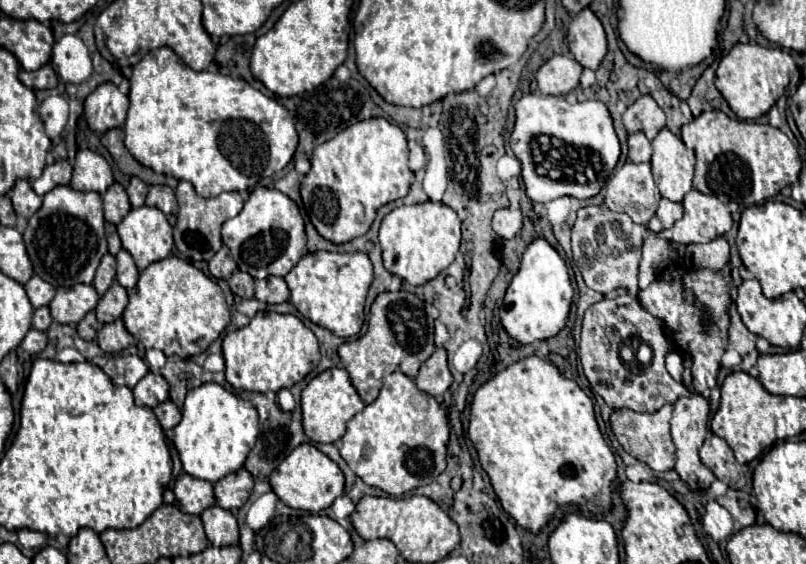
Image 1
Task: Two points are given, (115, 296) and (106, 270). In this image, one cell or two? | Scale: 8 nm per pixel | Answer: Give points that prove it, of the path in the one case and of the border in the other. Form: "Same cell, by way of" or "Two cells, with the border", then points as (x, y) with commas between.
Two cells, with the border (100, 297), (103, 296), (103, 294), (105, 294), (105, 292), (107, 292), (107, 290), (113, 285), (113, 282), (116, 281)

